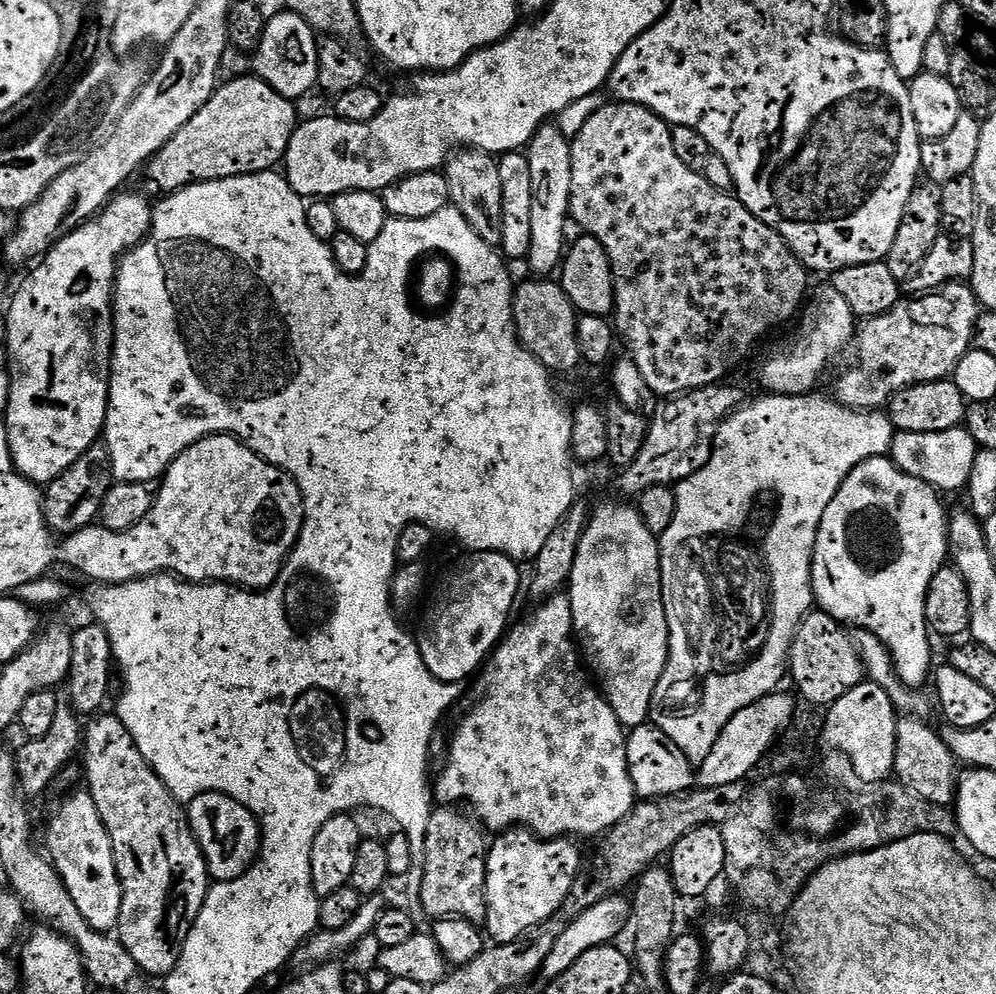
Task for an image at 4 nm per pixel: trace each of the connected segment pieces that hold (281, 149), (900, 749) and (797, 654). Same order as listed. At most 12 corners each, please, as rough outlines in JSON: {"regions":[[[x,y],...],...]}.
{"regions":[[[255,74],[216,93],[152,157],[164,194],[277,167],[298,127]],[[915,715],[897,722],[895,775],[951,809],[958,761]],[[827,612],[801,622],[786,668],[832,705],[866,680],[854,640]]]}

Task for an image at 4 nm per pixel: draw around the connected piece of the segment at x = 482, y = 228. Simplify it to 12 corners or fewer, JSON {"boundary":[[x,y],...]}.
{"boundary":[[460,150],[446,165],[451,203],[503,245],[502,178],[489,153]]}

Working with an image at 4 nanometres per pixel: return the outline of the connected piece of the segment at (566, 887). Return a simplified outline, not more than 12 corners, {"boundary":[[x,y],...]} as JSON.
{"boundary":[[504,830],[488,849],[487,935],[527,937],[582,870],[571,839]]}

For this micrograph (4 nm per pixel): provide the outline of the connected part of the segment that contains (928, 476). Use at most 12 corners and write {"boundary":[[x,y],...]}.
{"boundary":[[964,426],[897,432],[893,464],[963,491],[980,447]]}

